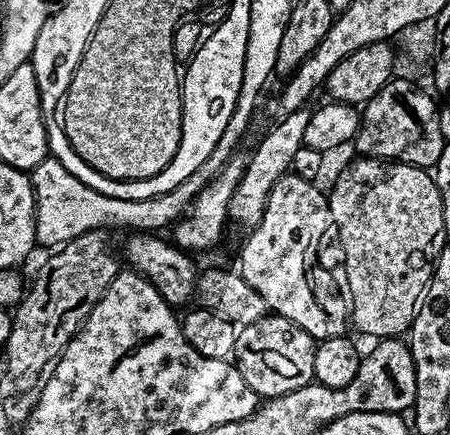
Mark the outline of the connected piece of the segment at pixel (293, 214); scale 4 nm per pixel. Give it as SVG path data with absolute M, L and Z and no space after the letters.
M290 172L279 179L279 183L269 192L269 200L265 204L265 212L259 223L250 231L251 234L243 242L243 251L239 254L238 273L242 274L265 300L268 311L278 317L289 320L300 326L309 336L316 340L337 338L348 333L349 330L349 302L346 297L335 295L335 286L323 275L323 270L315 266L319 262L319 241L323 233L329 230L331 222L331 208L326 193L318 190L315 182L307 182L304 178Z

